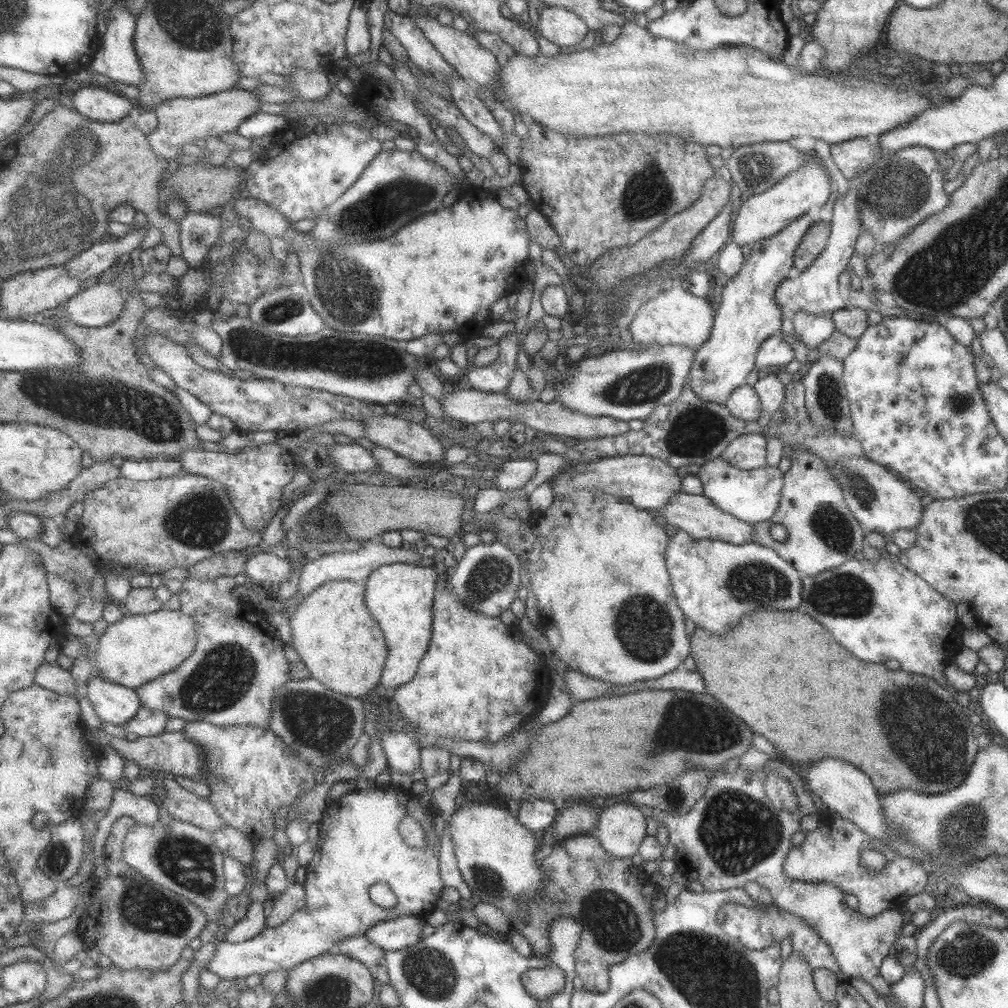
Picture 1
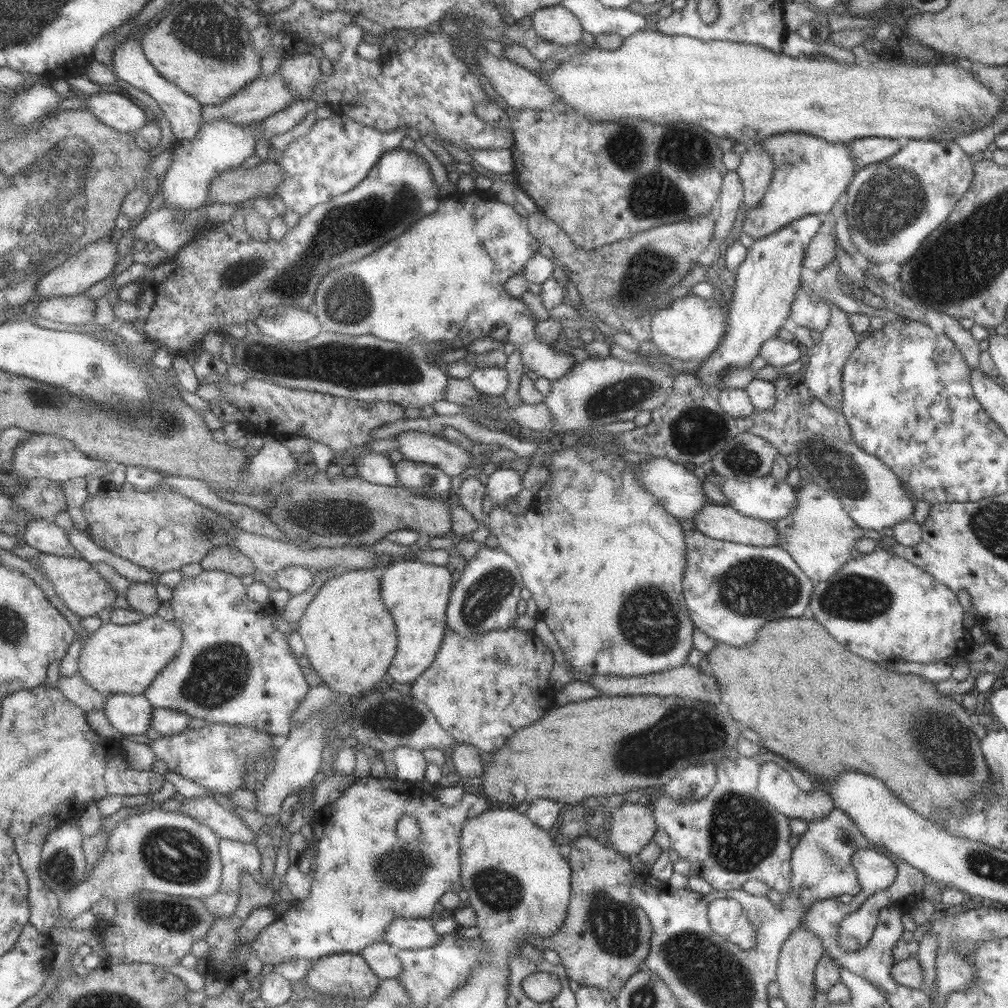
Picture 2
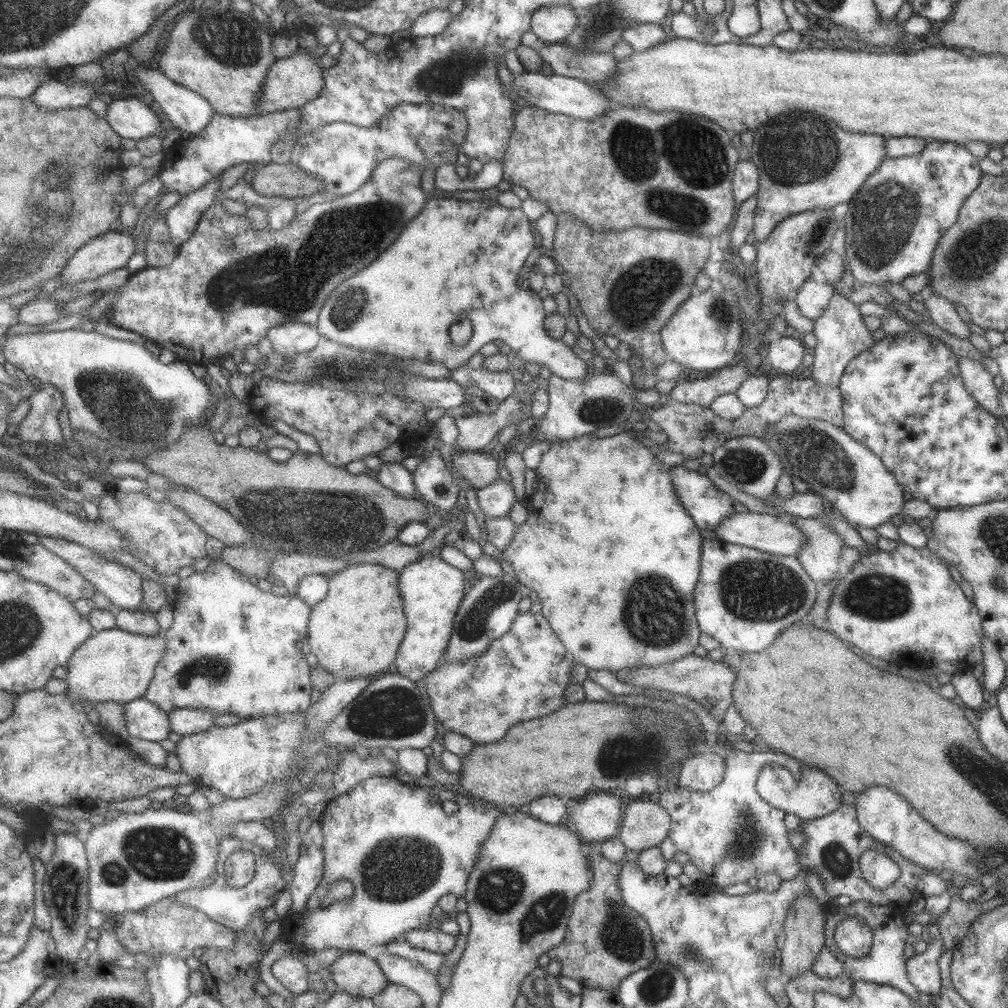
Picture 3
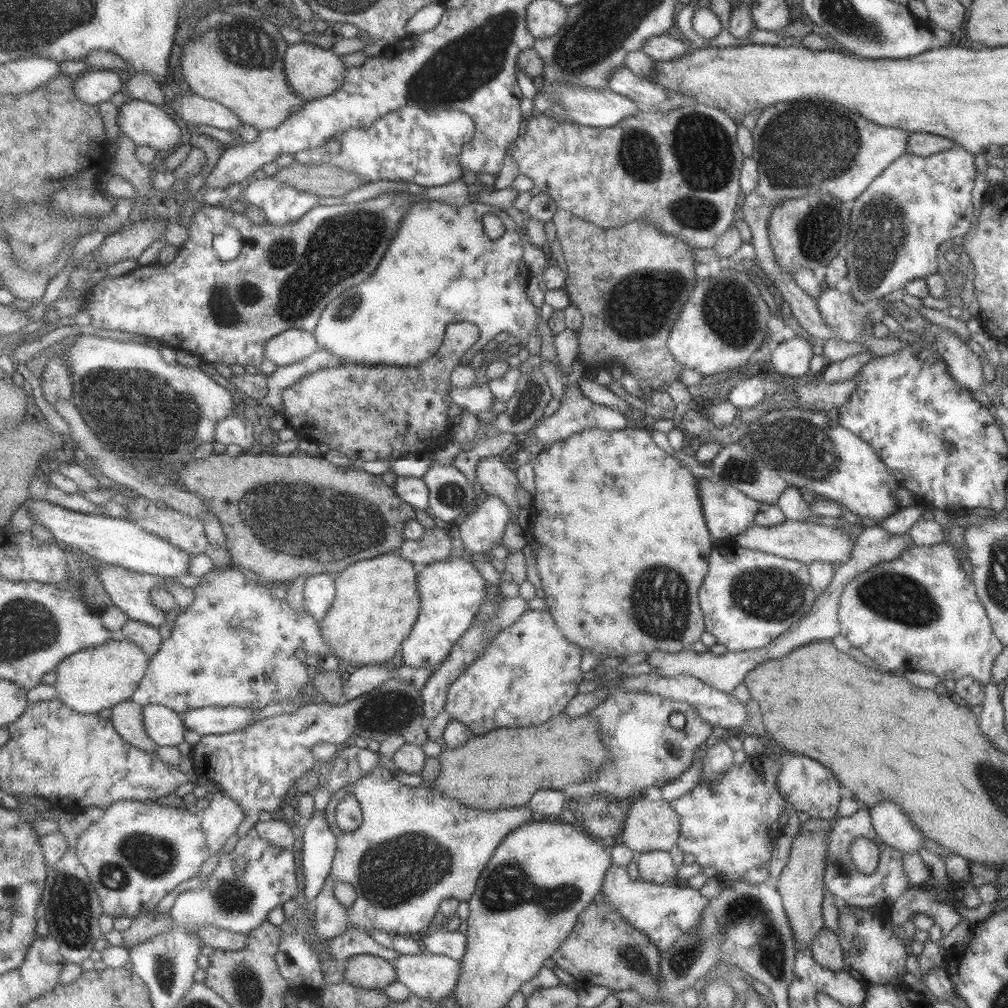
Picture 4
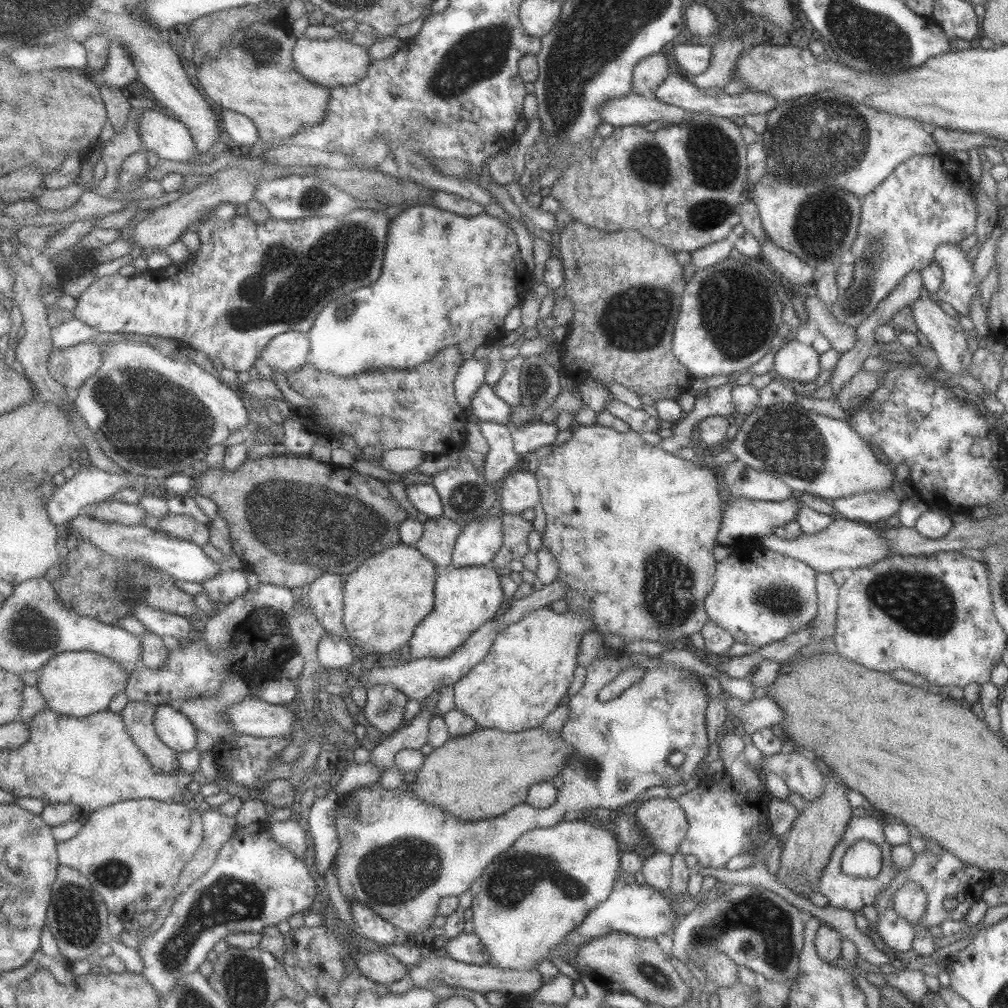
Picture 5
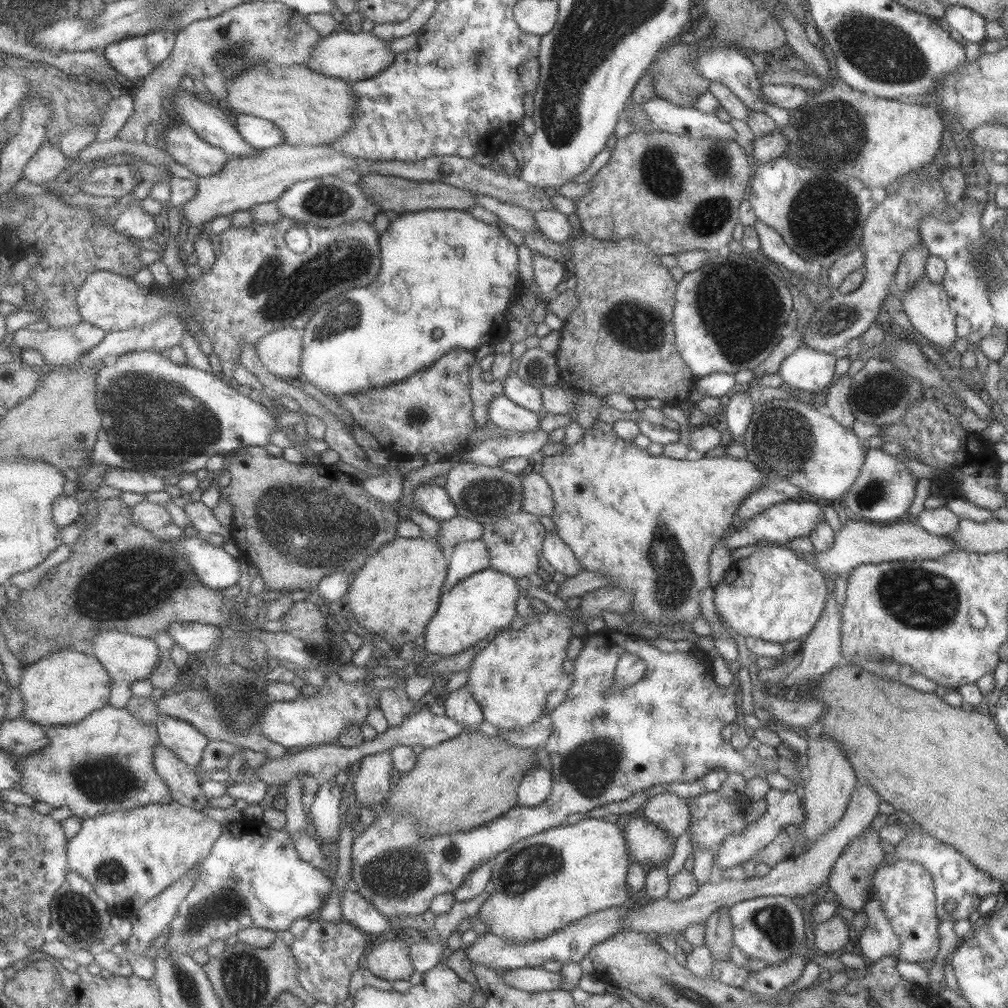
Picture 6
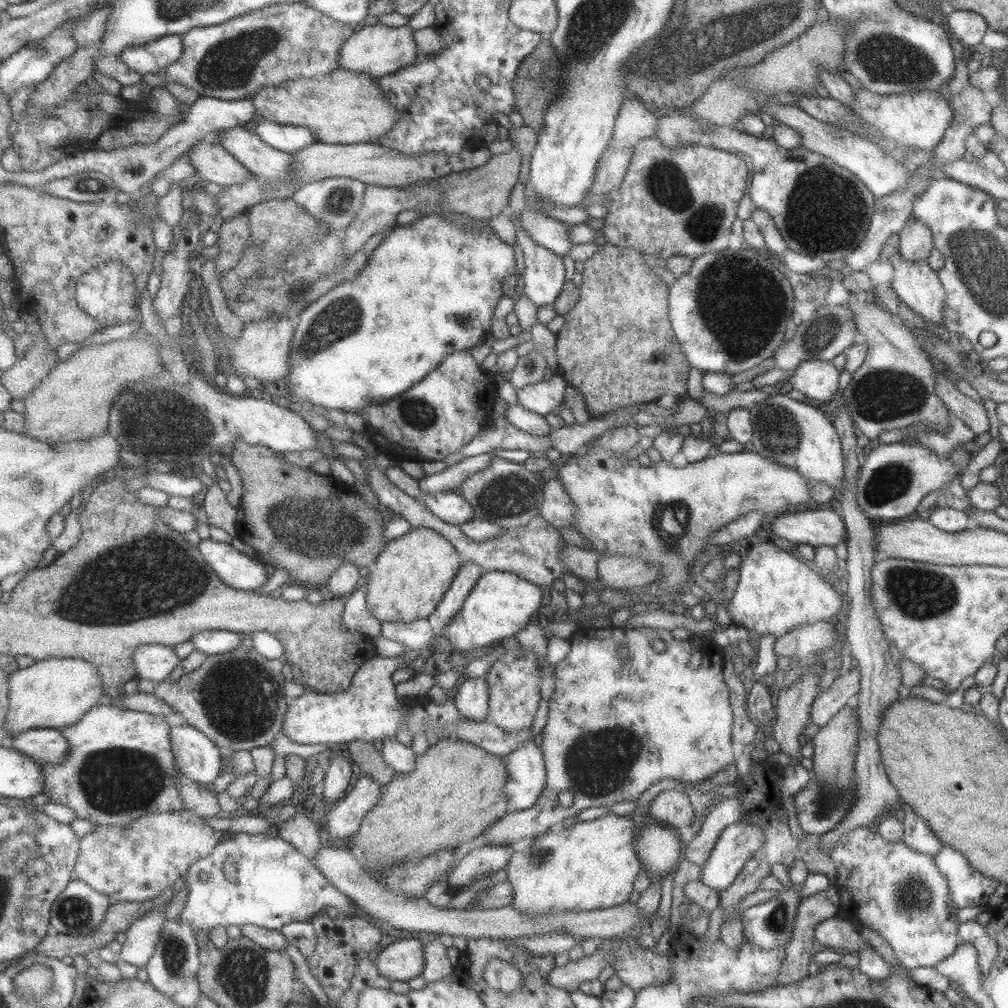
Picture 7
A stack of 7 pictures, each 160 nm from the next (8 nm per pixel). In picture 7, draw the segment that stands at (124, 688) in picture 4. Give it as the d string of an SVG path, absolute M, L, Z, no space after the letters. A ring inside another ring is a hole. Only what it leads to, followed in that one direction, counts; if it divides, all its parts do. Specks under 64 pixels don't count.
M81 657L50 658L10 674L11 707L7 713L8 741L33 729L59 729L78 724L87 712L107 699L101 672Z

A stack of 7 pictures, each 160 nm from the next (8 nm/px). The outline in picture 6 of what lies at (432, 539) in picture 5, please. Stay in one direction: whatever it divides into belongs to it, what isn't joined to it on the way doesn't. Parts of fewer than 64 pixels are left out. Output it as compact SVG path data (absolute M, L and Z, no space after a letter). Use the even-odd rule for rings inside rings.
M461 515L451 517L449 520L440 521L440 525L440 531L436 538L433 539L435 539L439 546L443 547L443 551L445 551L445 547L449 544L458 545L463 541L481 539L483 530L485 530L483 523Z

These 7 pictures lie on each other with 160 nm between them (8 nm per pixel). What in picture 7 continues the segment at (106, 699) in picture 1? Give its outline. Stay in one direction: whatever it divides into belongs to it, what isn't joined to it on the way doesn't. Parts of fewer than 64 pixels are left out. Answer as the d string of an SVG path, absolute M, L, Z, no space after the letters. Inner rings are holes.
M175 726L171 730L171 741L173 741L172 748L176 758L176 764L179 770L185 773L191 780L203 783L206 786L211 786L215 782L215 778L223 770L223 754L221 754L221 747L217 745L205 733L200 732L195 726Z

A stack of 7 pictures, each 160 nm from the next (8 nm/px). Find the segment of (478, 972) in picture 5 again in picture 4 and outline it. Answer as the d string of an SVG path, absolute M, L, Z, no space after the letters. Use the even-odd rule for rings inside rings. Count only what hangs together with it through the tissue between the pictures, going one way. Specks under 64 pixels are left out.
M428 952L401 954L393 963L398 981L410 987L412 994L429 1000L451 996L462 971L461 961Z

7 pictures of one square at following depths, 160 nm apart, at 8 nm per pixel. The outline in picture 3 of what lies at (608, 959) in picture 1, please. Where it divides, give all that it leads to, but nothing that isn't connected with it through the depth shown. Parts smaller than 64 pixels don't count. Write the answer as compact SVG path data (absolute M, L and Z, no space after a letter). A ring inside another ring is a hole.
M586 850L586 861L590 870L590 883L580 892L571 905L567 921L567 932L561 944L546 952L550 960L561 963L559 976L577 980L581 987L616 990L618 984L632 972L647 968L656 958L654 945L651 942L648 922L631 907L628 907L620 895L618 876L621 872L621 861L613 862L603 858L599 853Z

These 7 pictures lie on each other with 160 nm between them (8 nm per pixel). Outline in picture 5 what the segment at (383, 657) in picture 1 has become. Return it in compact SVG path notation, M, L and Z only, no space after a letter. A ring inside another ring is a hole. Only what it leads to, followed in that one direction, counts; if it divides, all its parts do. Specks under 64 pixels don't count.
M403 542L367 559L346 576L343 622L350 642L376 657L409 645L416 628L435 608L435 583L440 571L416 546Z

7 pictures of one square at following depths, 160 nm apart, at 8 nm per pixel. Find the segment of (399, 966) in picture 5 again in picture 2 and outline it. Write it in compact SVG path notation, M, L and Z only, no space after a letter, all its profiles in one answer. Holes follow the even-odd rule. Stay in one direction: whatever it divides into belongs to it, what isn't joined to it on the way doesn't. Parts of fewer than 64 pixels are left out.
M337 953L320 958L313 963L310 972L304 978L306 984L317 994L326 994L333 999L338 998L342 1002L354 1001L357 1003L371 999L376 994L381 980L367 959L360 953Z

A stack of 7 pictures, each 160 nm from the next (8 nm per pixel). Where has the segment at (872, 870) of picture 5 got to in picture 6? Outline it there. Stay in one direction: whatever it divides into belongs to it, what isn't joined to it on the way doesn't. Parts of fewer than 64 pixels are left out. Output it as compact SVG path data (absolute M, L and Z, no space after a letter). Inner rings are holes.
M913 822L905 829L904 837L894 845L892 854L896 860L908 860L920 864L932 876L935 895L934 913L939 921L968 919L969 915L977 910L985 896L997 894L1001 890L999 880L993 880L991 876L975 868L971 862L967 862L967 858L963 858L951 846L937 842L937 839L918 828ZM875 893L870 894L862 908L867 917L867 926L859 933L858 944L861 955L870 962L890 954L896 955L899 949L899 938L895 936L880 908L880 901ZM948 899L957 902L953 911L945 911L943 908L943 904Z

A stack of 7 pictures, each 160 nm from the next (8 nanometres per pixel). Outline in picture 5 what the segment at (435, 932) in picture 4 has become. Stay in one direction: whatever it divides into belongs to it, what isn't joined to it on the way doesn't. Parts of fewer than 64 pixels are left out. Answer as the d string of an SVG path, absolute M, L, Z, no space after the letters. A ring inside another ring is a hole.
M475 932L450 939L446 949L448 956L455 960L472 965L491 965L488 964L490 956L484 950L483 941Z

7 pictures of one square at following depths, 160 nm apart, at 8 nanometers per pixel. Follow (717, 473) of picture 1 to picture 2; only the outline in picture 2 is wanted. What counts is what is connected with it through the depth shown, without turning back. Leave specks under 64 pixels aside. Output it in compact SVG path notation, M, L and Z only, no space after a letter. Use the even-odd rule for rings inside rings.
M770 473L763 476L753 477L746 481L725 478L720 476L719 490L727 497L728 505L739 514L755 518L757 520L774 521L788 515L795 508L795 495L793 489L784 480L776 479Z

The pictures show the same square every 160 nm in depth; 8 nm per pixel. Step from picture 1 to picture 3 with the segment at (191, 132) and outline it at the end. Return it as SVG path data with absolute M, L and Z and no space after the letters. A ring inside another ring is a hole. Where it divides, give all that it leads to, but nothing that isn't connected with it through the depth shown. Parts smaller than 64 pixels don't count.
M298 48L289 57L277 60L268 72L263 87L262 99L259 99L258 110L267 115L271 112L285 111L305 106L310 100L316 99L325 90L324 68L317 65L317 59L303 53Z

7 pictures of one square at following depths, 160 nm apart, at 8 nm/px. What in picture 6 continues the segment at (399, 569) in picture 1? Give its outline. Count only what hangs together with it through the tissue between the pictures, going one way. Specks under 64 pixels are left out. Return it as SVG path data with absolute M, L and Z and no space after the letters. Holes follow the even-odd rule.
M489 567L455 584L442 594L438 611L426 626L425 648L437 657L454 656L473 645L485 644L508 628L515 616L515 599L521 595L507 573Z

